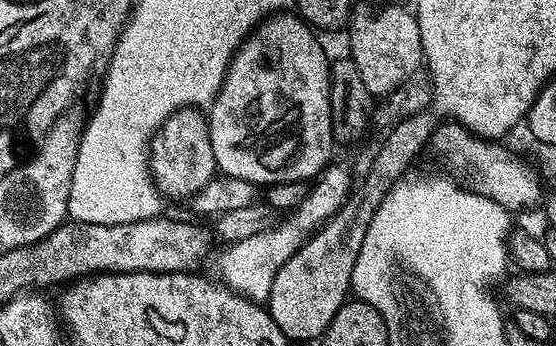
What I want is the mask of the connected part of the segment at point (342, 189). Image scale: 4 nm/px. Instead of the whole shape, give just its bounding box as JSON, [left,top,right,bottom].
[216,164,355,303]

